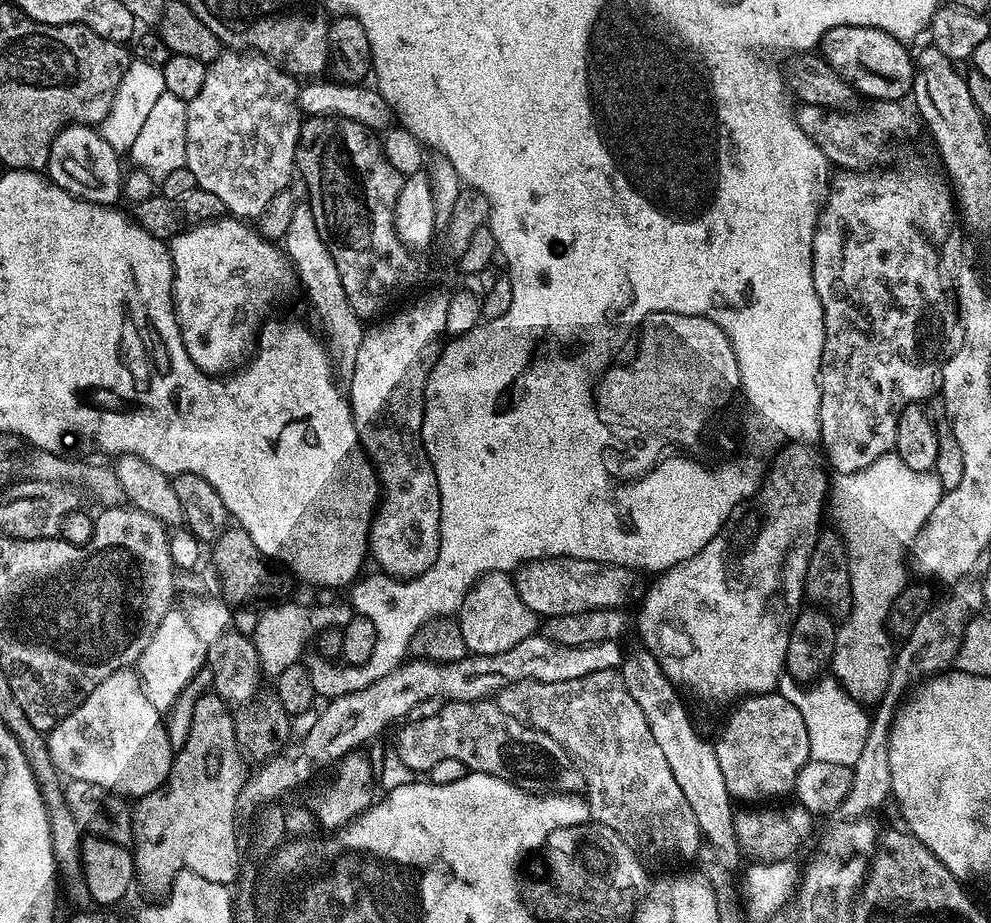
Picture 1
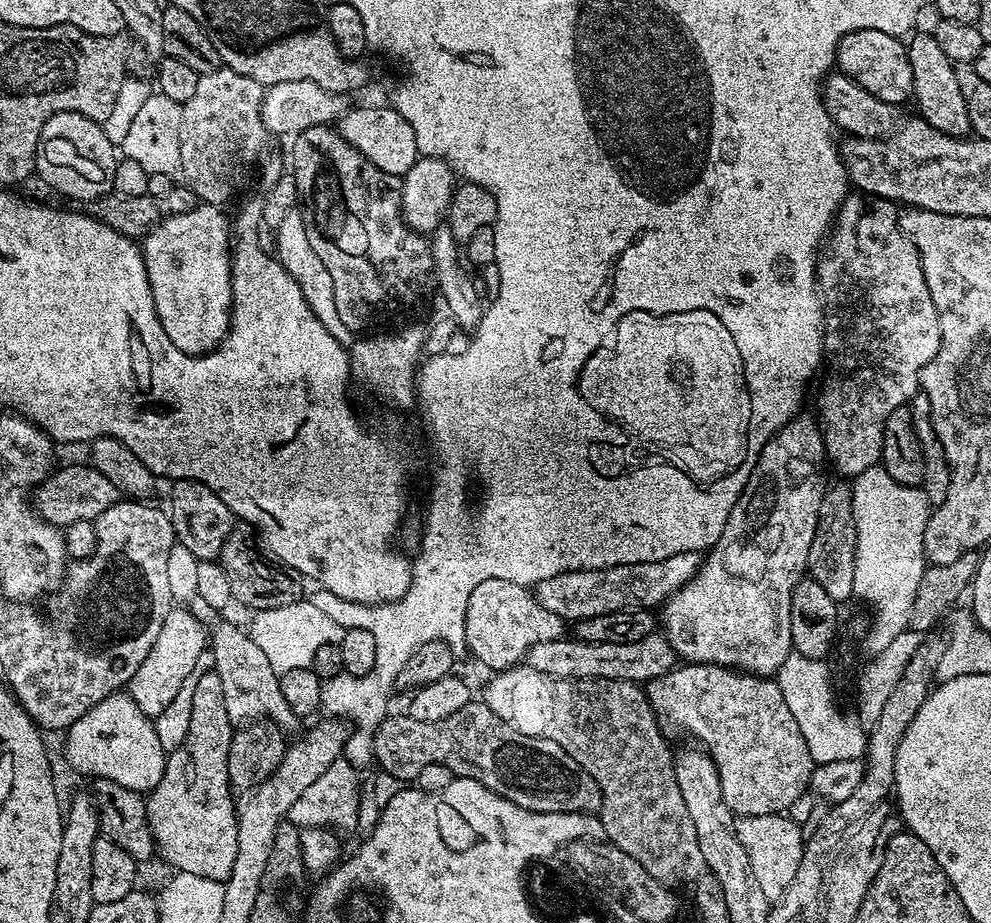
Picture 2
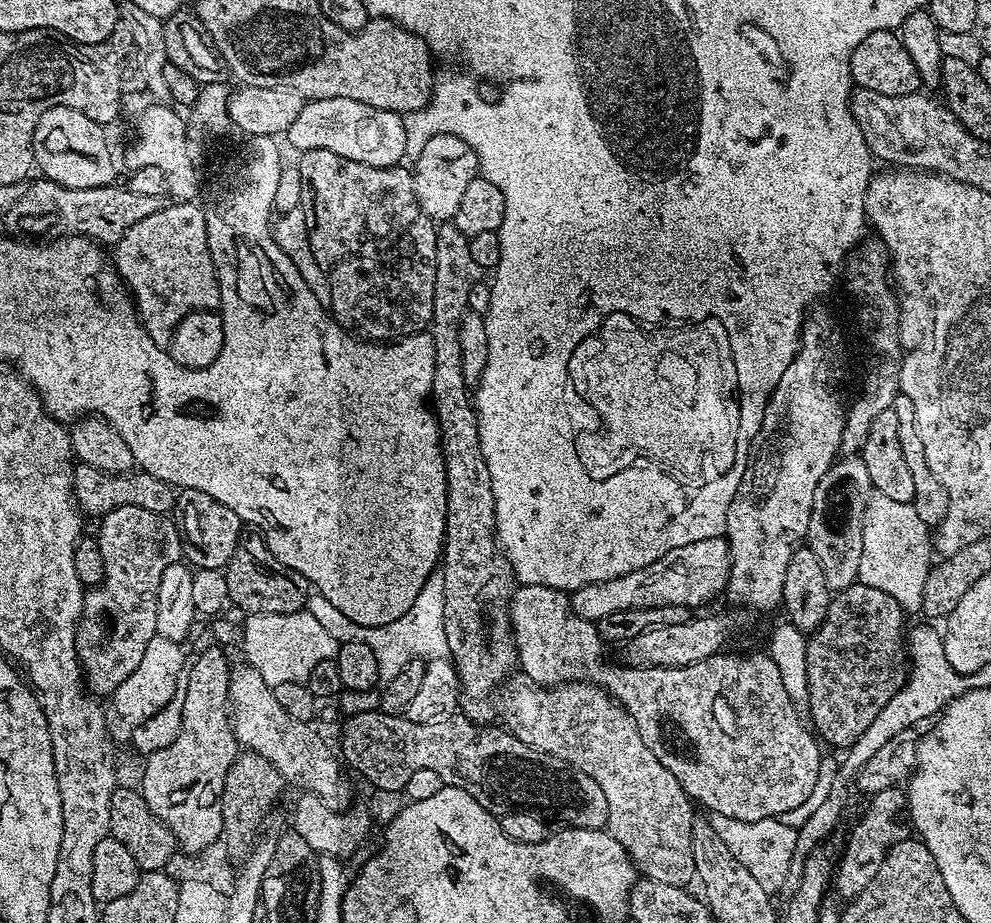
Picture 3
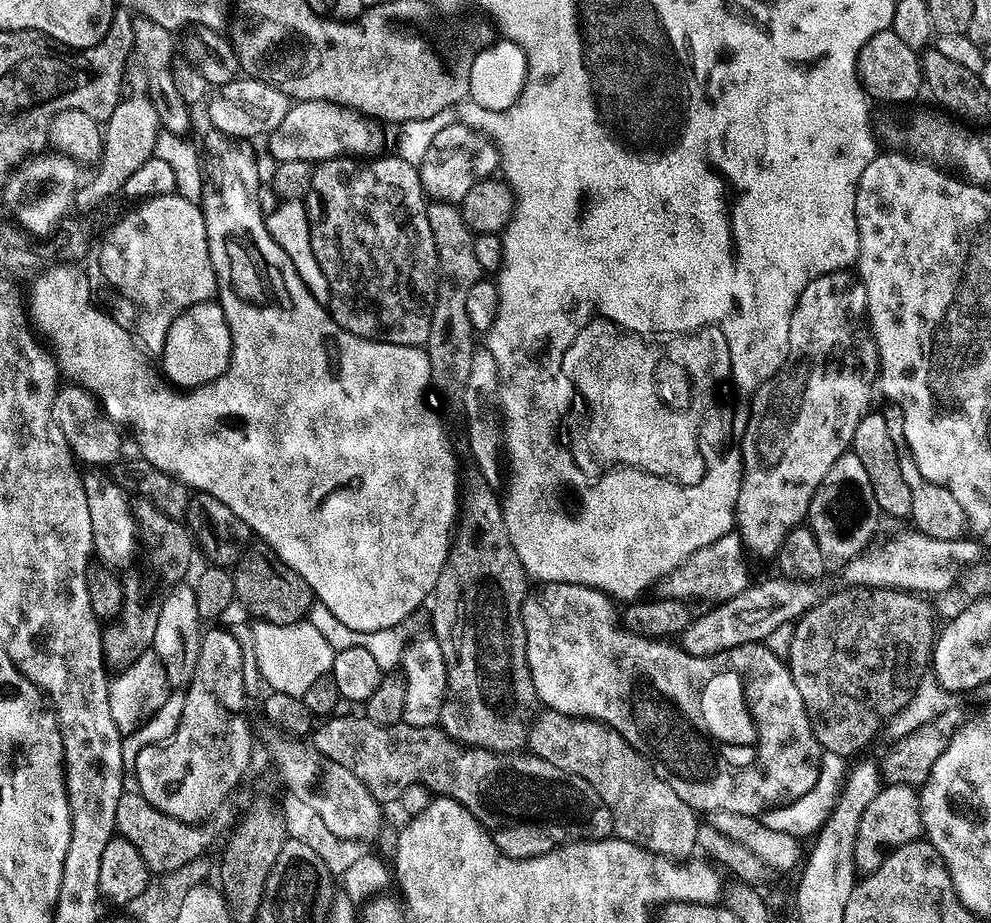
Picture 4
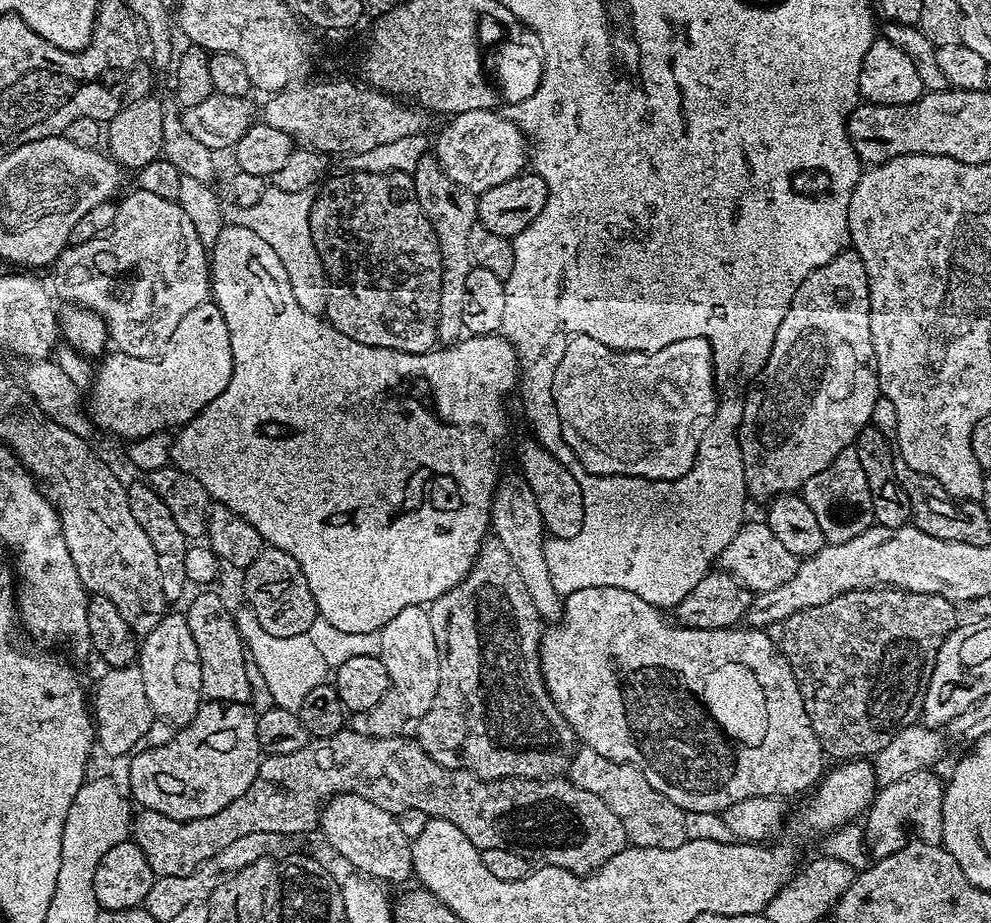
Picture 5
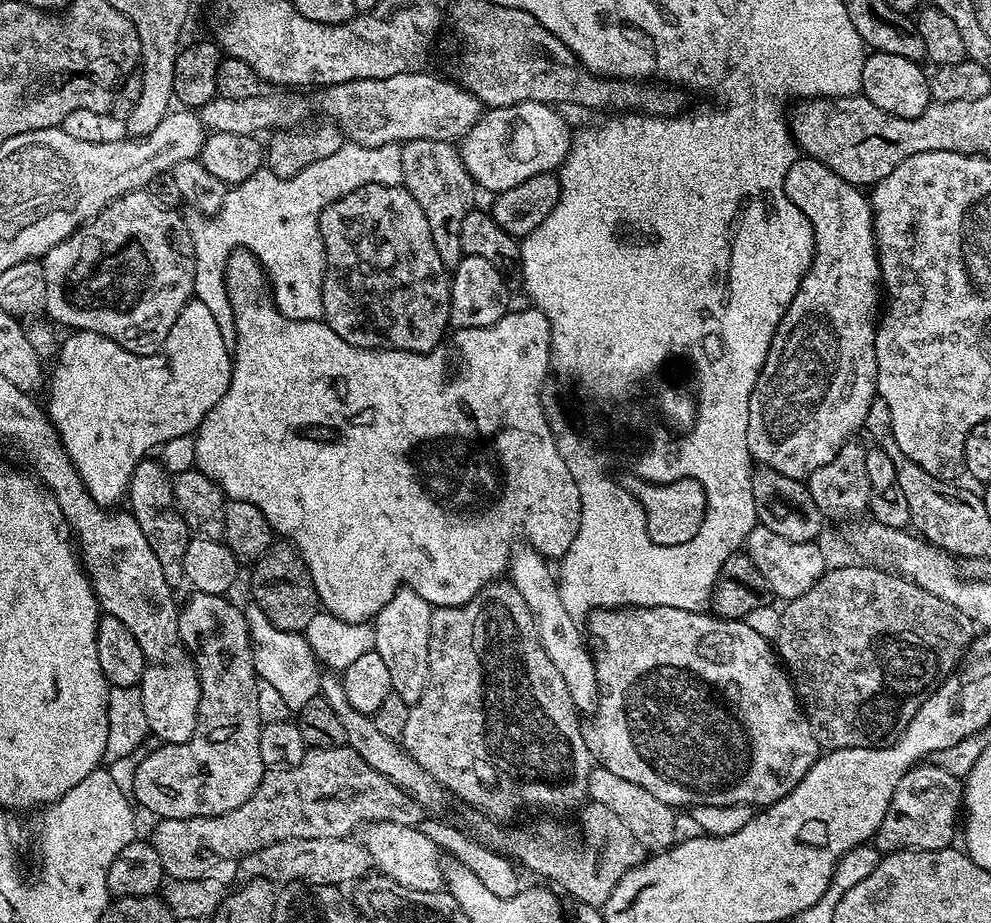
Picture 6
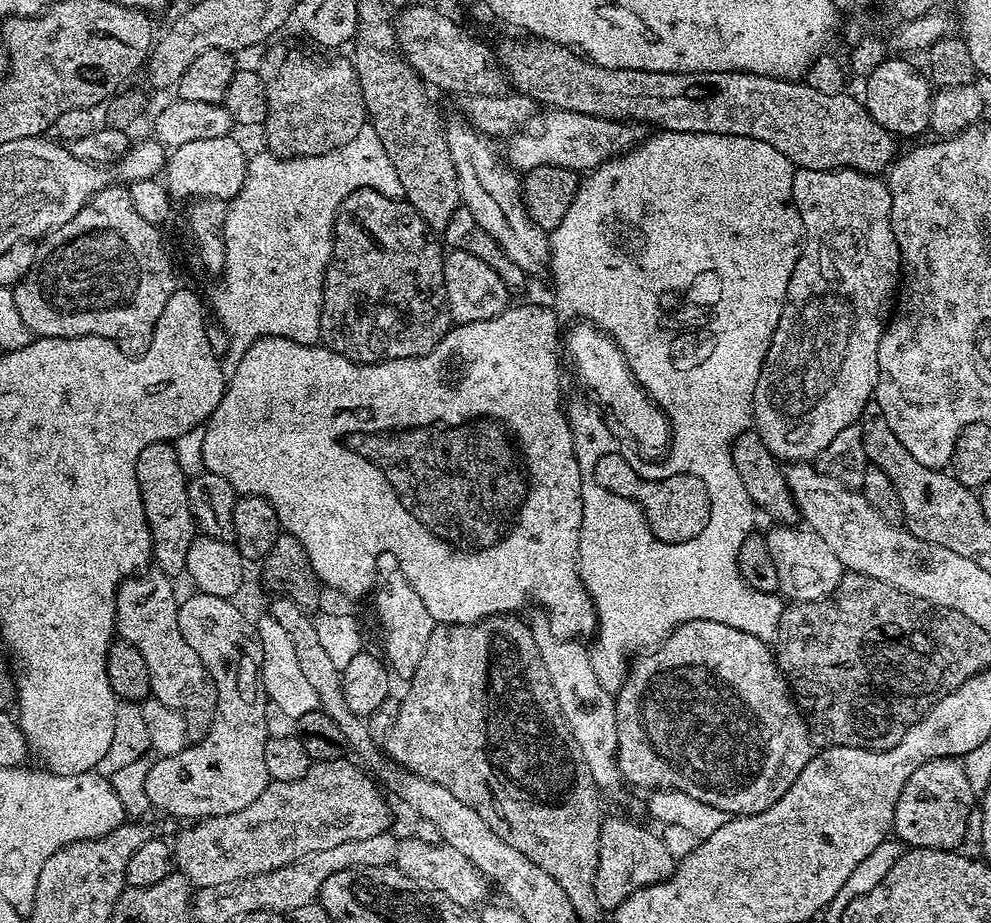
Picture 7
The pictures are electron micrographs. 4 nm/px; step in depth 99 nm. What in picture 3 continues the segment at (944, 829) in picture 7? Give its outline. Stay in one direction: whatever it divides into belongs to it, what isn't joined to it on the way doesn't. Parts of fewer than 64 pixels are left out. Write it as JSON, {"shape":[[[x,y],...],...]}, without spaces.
{"shape":[[[903,787],[882,790],[870,797],[867,803],[868,809],[853,826],[848,836],[848,845],[844,848],[844,857],[838,860],[838,869],[834,874],[834,888],[844,895],[845,901],[862,894],[862,890],[866,890],[866,885],[874,879],[874,874],[878,874],[882,858],[886,858],[886,854],[898,841],[907,840],[910,836],[908,798]]]}

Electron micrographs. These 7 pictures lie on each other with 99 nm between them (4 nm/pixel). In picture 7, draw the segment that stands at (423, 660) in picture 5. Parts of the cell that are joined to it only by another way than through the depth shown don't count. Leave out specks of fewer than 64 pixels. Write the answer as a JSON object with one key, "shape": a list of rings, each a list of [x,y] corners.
{"shape":[[[384,552],[375,560],[374,568],[379,575],[380,572],[384,575],[384,581],[381,584],[379,581],[378,587],[374,592],[374,597],[376,596],[376,616],[380,619],[380,632],[384,635],[383,659],[395,675],[397,672],[398,675],[404,676],[404,678],[411,678],[414,670],[418,670],[418,662],[422,662],[426,638],[430,638],[434,627],[434,622],[430,618],[430,610],[426,610],[426,605],[423,604],[422,598],[418,598],[418,590],[414,590],[414,586],[406,578],[401,557]]]}

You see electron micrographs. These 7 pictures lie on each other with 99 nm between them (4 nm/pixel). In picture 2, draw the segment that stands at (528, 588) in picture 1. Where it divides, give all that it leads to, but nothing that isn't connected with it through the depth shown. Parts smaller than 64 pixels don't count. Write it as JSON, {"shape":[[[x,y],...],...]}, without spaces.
{"shape":[[[683,552],[676,554],[674,558],[658,562],[619,564],[613,568],[567,572],[554,578],[546,578],[542,583],[535,585],[534,595],[539,604],[546,606],[546,610],[558,614],[566,622],[594,618],[598,614],[627,612],[630,608],[656,610],[679,588],[686,586],[690,578],[696,576],[701,563],[701,553]]]}

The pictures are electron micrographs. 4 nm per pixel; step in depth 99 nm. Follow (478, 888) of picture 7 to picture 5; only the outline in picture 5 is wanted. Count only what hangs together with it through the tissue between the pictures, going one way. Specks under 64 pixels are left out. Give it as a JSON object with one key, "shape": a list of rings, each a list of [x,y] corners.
{"shape":[[[338,792],[323,801],[318,812],[318,828],[324,831],[329,846],[361,873],[380,882],[404,880],[413,875],[412,846],[410,839],[402,834],[397,817],[358,794]]]}

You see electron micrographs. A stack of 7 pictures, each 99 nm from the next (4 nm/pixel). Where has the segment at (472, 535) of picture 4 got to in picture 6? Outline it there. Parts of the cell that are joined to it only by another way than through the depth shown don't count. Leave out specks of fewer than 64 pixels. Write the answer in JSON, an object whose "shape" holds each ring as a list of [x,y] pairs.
{"shape":[[[501,578],[484,585],[480,592],[474,594],[465,604],[449,608],[433,607],[428,637],[430,646],[428,647],[426,690],[422,690],[422,698],[418,698],[418,702],[409,707],[406,730],[402,737],[402,746],[414,758],[414,762],[418,762],[418,766],[422,766],[422,770],[426,770],[434,777],[443,789],[449,793],[454,792],[460,799],[477,808],[480,811],[477,813],[497,822],[515,821],[512,819],[519,814],[520,808],[549,808],[552,812],[568,812],[571,808],[579,809],[588,796],[588,778],[594,767],[592,755],[584,741],[582,720],[570,698],[570,690],[566,690],[566,682],[562,682],[562,674],[558,674],[554,662],[550,662],[542,646],[536,623],[530,614],[530,606],[526,606],[522,594],[518,594],[511,580]]]}

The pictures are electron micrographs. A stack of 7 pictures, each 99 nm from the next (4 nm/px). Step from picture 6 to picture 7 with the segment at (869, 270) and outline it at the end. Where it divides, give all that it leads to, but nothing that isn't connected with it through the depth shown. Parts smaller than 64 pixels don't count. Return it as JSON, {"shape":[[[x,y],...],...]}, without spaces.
{"shape":[[[805,168],[795,169],[792,173],[792,203],[795,204],[798,214],[802,218],[804,223],[804,243],[800,250],[800,257],[798,262],[794,266],[794,274],[790,274],[790,286],[786,290],[786,298],[784,299],[784,309],[780,315],[780,321],[778,326],[774,330],[774,338],[770,342],[768,347],[768,353],[764,359],[764,365],[760,371],[760,377],[754,387],[752,387],[752,422],[754,425],[754,431],[760,435],[762,442],[766,442],[766,450],[770,450],[770,454],[774,454],[776,459],[780,462],[812,462],[816,457],[822,454],[822,450],[826,450],[826,446],[830,446],[832,441],[838,433],[842,430],[846,430],[846,426],[857,423],[860,417],[864,415],[864,408],[873,399],[876,383],[880,377],[880,371],[878,370],[878,346],[880,345],[880,339],[884,333],[885,325],[882,323],[887,321],[894,312],[894,301],[898,296],[898,289],[902,283],[902,277],[900,274],[900,251],[898,250],[898,242],[894,238],[894,230],[890,226],[890,190],[887,183],[879,175],[870,172],[859,172],[853,168],[835,168],[834,170],[806,170]]]}

